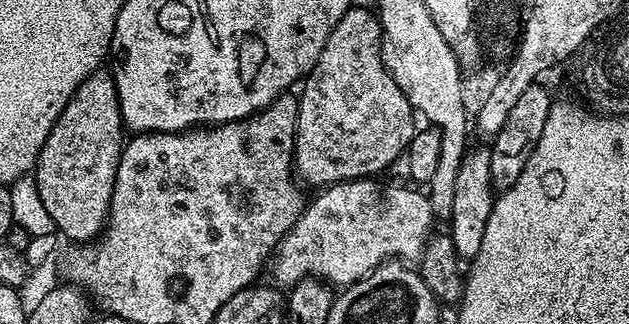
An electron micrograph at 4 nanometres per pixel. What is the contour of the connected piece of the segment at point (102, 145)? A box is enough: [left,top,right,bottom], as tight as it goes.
[33,71,125,243]

